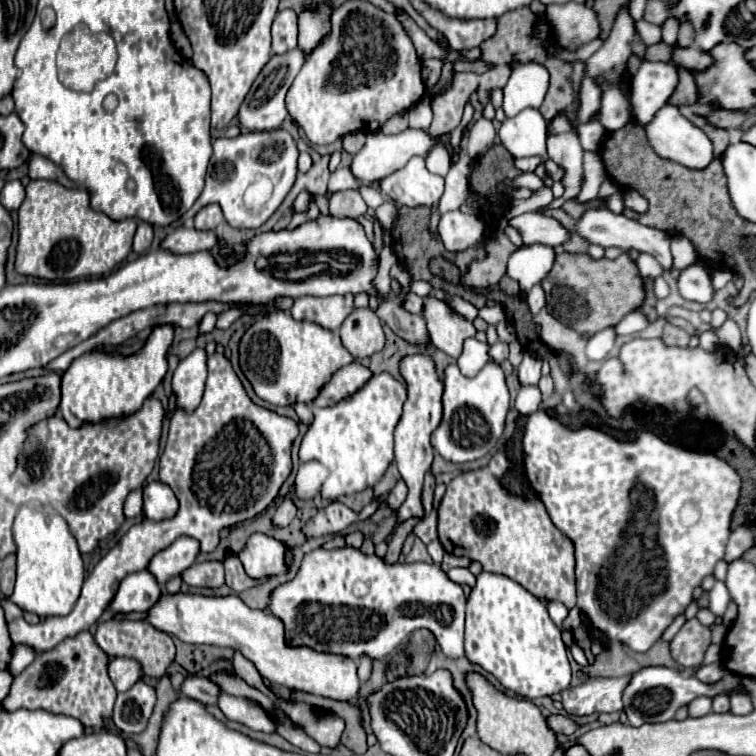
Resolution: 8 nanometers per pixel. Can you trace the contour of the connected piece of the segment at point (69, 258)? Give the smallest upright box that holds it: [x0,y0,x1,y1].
[15,180,137,280]

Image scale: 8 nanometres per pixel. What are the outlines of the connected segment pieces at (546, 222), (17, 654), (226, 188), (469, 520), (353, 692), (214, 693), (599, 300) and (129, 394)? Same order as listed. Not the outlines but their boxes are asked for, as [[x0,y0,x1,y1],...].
[[499,212,571,246],[9,644,37,674],[171,130,297,228],[441,468,576,609],[145,590,359,700],[181,676,219,704],[543,254,643,334],[59,324,175,426]]

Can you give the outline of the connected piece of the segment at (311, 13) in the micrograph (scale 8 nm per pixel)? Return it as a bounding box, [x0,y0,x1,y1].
[299,4,331,54]

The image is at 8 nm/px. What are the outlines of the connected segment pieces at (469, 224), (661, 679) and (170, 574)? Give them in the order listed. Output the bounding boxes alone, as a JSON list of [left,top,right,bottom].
[[437,210,487,252],[623,666,749,726],[147,538,199,584]]

